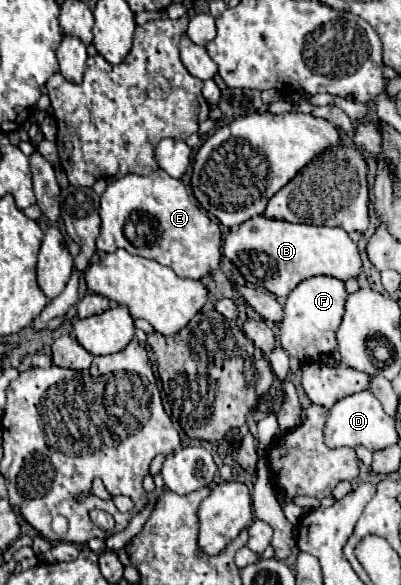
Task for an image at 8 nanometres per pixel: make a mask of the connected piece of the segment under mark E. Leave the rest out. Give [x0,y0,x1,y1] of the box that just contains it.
[96,171,220,281]

